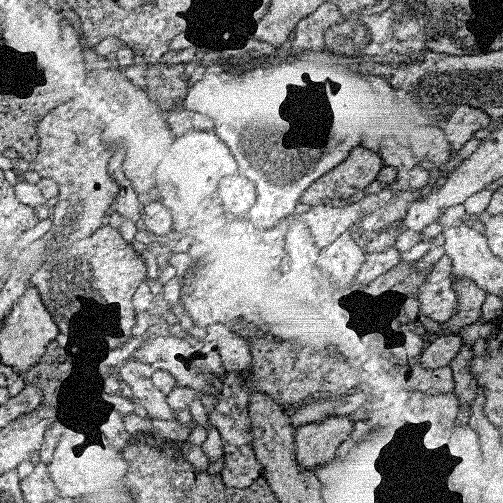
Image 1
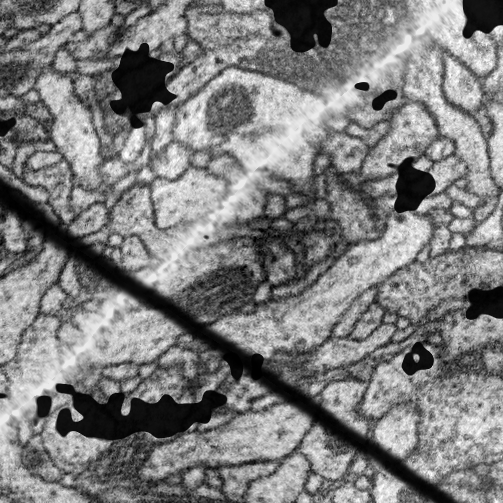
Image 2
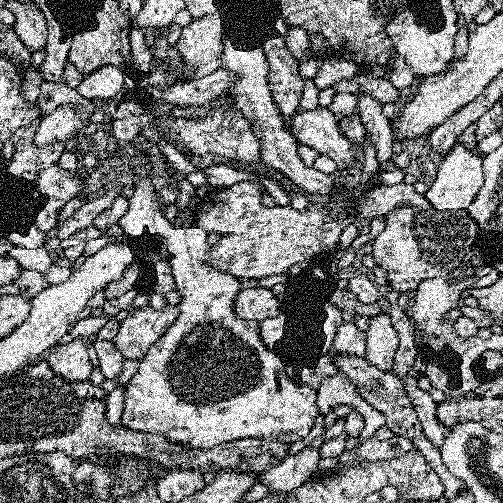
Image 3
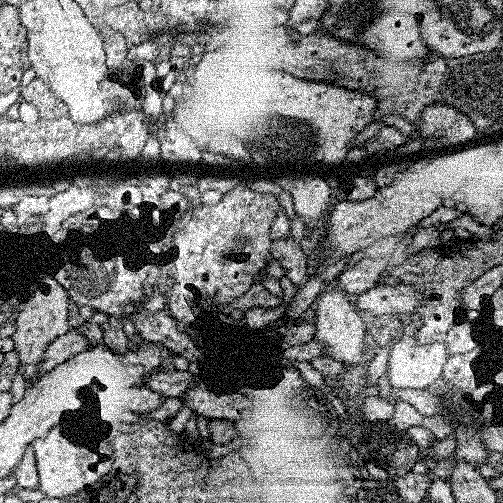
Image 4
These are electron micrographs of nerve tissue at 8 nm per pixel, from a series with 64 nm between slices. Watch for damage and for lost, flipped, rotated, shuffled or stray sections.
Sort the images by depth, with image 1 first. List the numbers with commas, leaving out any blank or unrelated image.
1, 3, 4, 2

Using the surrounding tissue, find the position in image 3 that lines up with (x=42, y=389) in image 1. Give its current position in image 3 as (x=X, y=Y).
(x=439, y=136)

